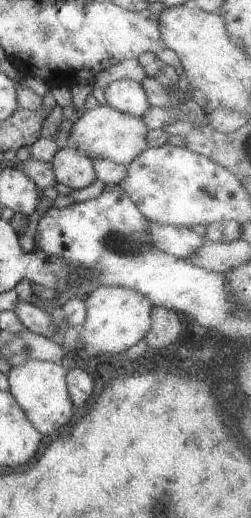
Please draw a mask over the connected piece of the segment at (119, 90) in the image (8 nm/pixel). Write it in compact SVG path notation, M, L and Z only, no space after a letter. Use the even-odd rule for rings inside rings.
M132 80L111 82L104 90L106 105L125 114L142 118L150 104L141 83Z

